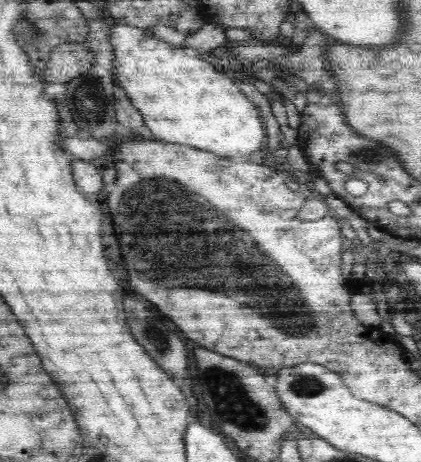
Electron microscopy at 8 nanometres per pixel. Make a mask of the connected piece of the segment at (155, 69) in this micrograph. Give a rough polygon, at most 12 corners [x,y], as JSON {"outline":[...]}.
{"outline":[[112,28],[116,81],[153,138],[220,158],[260,110],[207,57]]}

